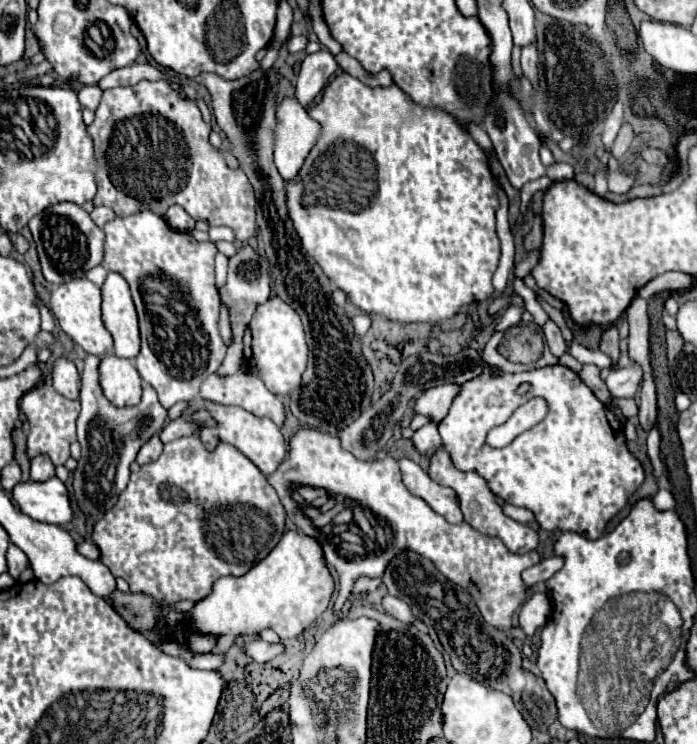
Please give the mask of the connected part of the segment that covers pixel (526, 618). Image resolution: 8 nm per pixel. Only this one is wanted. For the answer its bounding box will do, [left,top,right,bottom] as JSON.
[518,592,552,636]

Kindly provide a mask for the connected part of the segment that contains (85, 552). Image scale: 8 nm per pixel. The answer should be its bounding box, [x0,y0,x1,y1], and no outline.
[78,542,100,560]

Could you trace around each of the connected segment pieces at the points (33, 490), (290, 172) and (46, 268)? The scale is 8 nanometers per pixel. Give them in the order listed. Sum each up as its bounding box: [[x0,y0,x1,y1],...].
[[12,476,72,526],[274,96,320,180],[28,202,104,286]]

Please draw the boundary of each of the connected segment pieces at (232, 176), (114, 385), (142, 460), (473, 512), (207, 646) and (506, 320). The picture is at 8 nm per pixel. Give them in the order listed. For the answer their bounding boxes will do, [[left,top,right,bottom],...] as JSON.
[[86,80,256,244],[98,354,142,408],[136,436,162,466],[430,446,538,554],[186,636,214,654],[494,306,522,332]]

